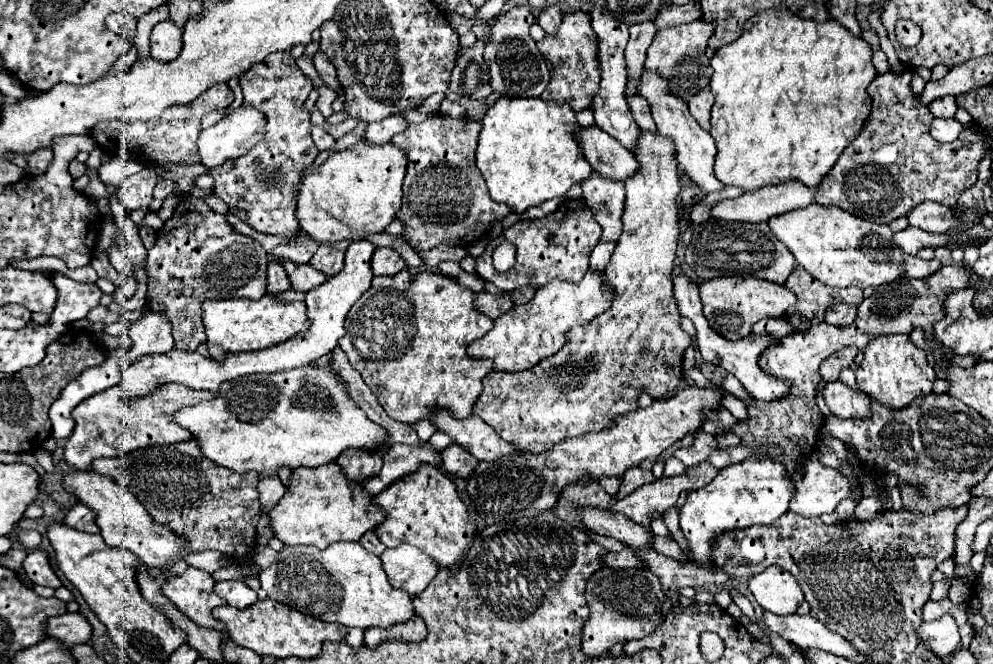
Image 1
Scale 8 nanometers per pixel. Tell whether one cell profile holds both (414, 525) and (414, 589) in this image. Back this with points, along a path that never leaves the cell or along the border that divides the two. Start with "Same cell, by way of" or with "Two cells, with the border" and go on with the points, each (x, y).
Two cells, with the border (386, 548), (398, 548), (401, 544), (416, 546), (427, 556), (433, 558), (440, 568)

